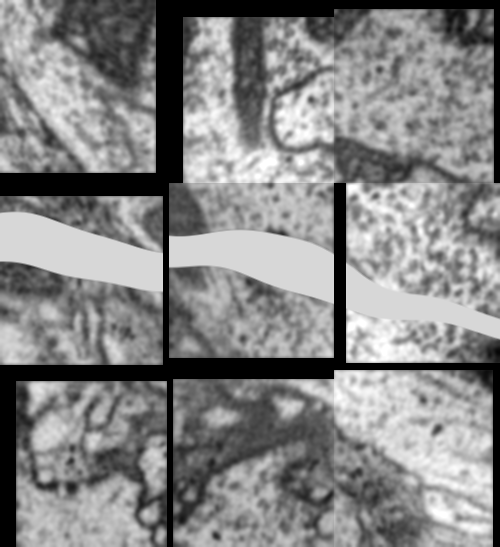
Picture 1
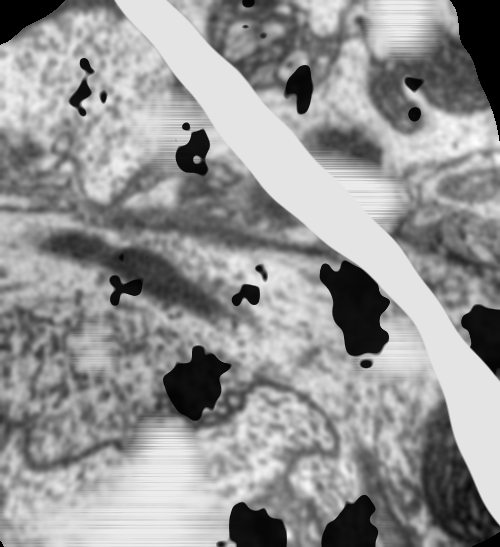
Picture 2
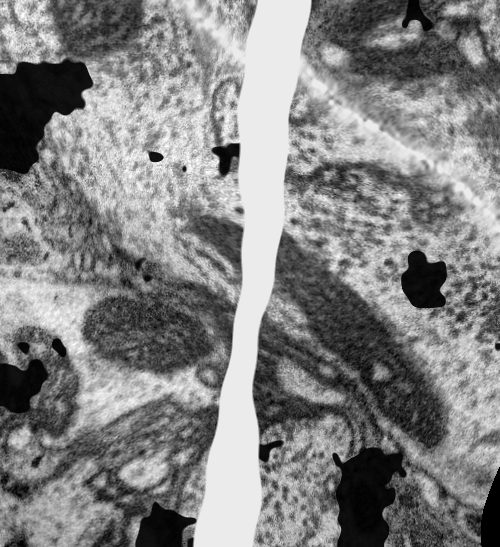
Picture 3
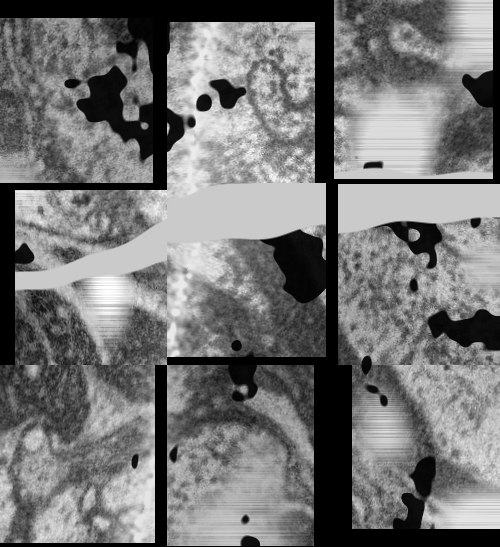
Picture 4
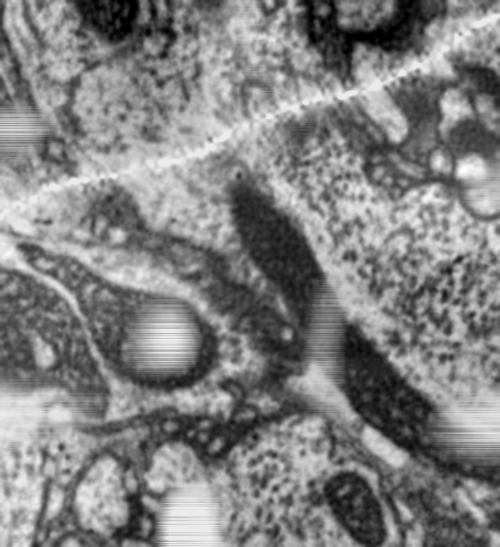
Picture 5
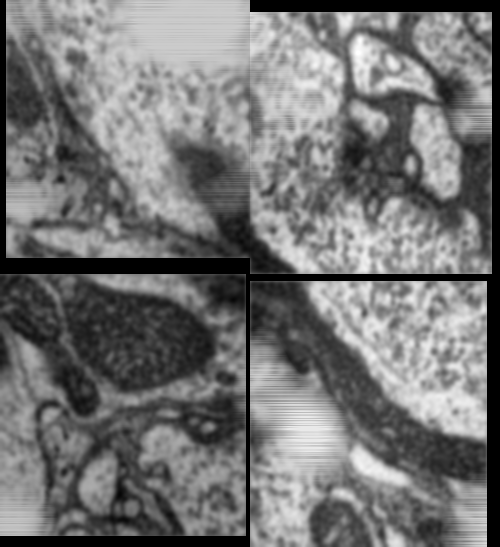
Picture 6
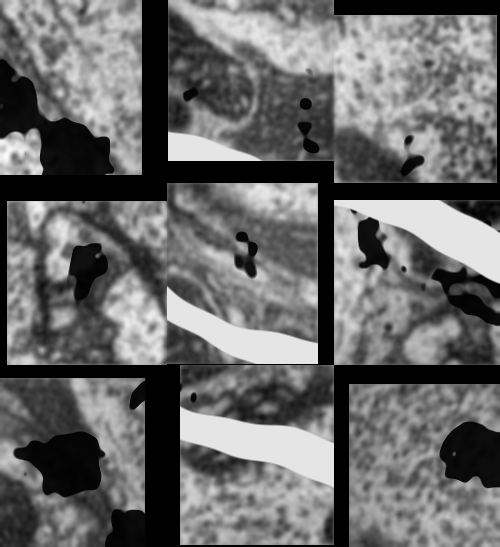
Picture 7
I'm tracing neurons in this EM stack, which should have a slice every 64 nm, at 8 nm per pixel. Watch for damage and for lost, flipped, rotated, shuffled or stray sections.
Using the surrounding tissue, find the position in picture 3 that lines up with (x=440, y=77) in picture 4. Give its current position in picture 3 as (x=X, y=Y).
(x=423, y=83)

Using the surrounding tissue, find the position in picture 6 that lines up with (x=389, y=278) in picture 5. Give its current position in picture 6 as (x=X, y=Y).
(x=369, y=291)

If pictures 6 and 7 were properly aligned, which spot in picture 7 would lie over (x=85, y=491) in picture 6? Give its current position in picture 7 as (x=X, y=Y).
(x=413, y=352)

